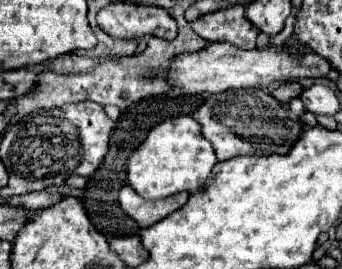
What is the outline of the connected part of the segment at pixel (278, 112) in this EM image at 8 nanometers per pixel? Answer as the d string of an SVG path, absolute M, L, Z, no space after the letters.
M240 89L210 95L196 109L194 119L202 125L204 137L212 141L218 161L226 161L236 155L288 153L302 131L302 123L290 119L284 105L262 89Z

